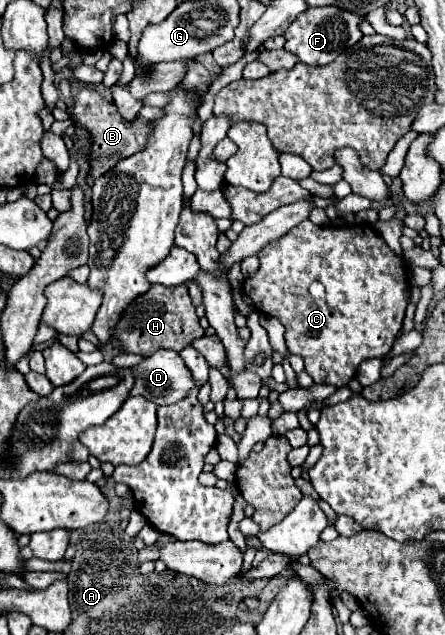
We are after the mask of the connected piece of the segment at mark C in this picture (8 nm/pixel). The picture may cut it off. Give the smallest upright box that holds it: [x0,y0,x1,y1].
[244,220,410,388]

